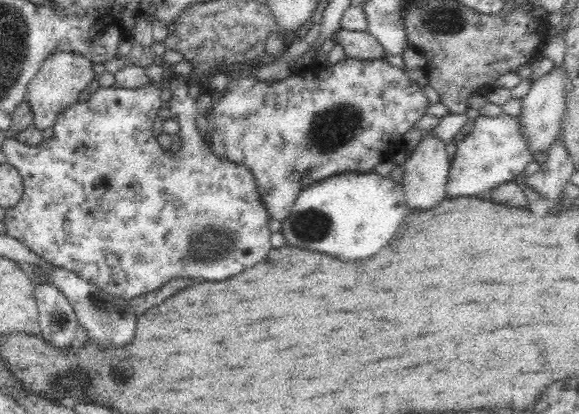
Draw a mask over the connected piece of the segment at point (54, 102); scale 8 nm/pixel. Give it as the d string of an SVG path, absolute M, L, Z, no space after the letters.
M57 51L43 60L37 74L29 83L27 95L25 96L25 100L34 115L34 126L39 131L42 132L55 126L57 116L65 108L77 104L79 93L82 90L89 90L88 84L94 77L97 77L93 74L93 69L91 69L93 64L94 62L89 60L89 57L71 51Z

